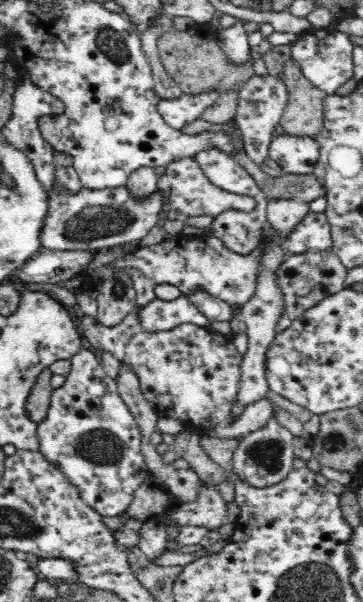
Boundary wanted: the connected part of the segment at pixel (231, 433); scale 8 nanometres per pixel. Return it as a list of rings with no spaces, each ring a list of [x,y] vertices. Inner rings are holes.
[[[261,399],[245,407],[242,415],[233,425],[217,425],[211,429],[210,436],[215,439],[234,439],[240,436],[253,433],[266,427],[266,423],[272,419],[274,407],[268,399]]]

